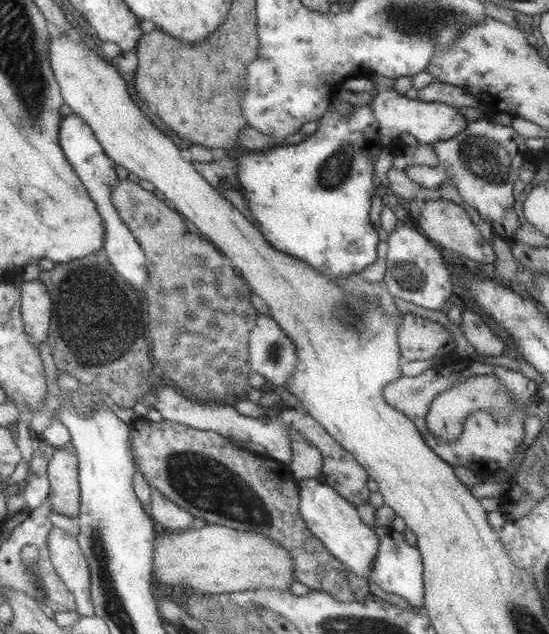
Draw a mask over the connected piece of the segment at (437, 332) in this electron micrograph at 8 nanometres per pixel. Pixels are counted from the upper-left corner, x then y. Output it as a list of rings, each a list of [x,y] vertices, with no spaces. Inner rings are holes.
[[[407,312],[405,315],[401,314],[401,325],[397,327],[397,346],[402,360],[417,361],[449,355],[454,352],[455,342],[451,332],[444,329],[439,322]]]

